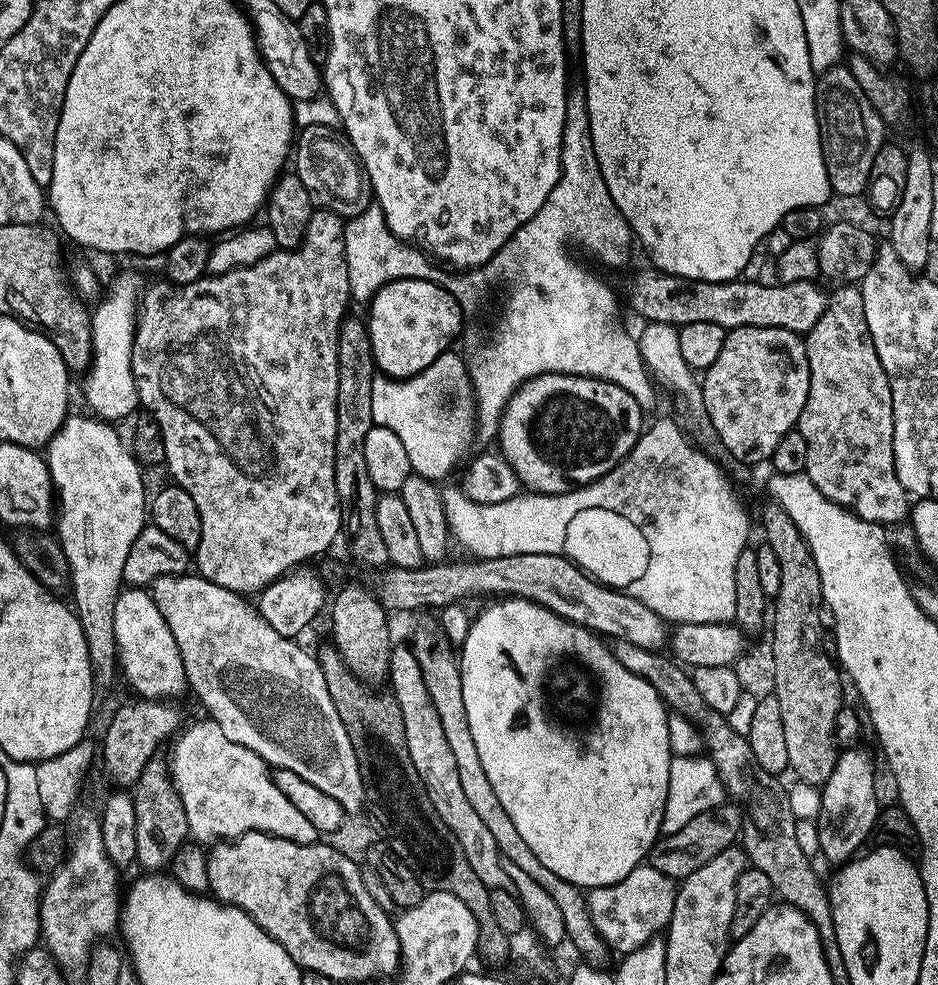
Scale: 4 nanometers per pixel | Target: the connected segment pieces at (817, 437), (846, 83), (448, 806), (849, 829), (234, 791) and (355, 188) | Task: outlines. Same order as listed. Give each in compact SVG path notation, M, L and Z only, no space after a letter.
M840 286L837 289L836 293L831 293L822 318L818 318L818 322L814 322L814 326L807 332L804 340L806 358L810 362L810 390L806 398L806 406L802 406L798 431L802 434L802 438L806 438L806 475L810 478L810 482L814 482L816 489L830 502L841 504L854 515L862 517L863 520L891 526L891 524L898 523L899 520L907 521L909 519L910 496L904 491L902 482L898 480L896 463L894 462L894 410L892 409L890 382L886 370L878 358L878 350L874 350L870 330L866 326L866 306L862 304L862 294L859 287Z
M837 66L823 73L819 77L818 88L816 117L832 191L837 197L863 197L868 191L874 154L878 154L878 150L886 142L884 119L877 114L874 106L870 106L870 98L862 94L862 86L854 82L852 72L847 66Z
M397 643L390 654L387 683L390 685L392 697L402 710L402 726L406 726L406 746L410 746L410 758L414 762L414 770L418 770L418 778L422 778L422 786L442 822L454 834L458 846L462 846L462 854L466 854L466 862L470 862L470 870L478 874L478 878L489 890L508 890L512 883L506 874L498 846L494 842L494 834L486 830L482 818L478 818L466 793L462 791L458 779L458 766L454 766L454 754L442 734L442 722L438 719L438 710L434 710L434 702L430 702L430 690L426 690L426 682L422 678L422 666L418 666L418 658L407 643Z
M863 747L845 749L836 759L830 778L821 787L820 810L816 814L819 848L823 859L833 864L847 863L875 831L880 813L874 762Z
M211 718L203 719L188 729L185 727L175 737L176 745L172 748L170 759L172 784L186 812L189 837L201 846L211 846L221 838L235 838L247 832L264 832L267 836L286 838L299 844L317 843L318 833L314 826L302 815L302 810L298 810L298 806L294 806L294 802L290 802L290 798L278 790L275 779L270 775L269 765L258 754L254 754L254 750L246 750L246 746L226 738L218 722Z
M330 126L299 129L294 140L294 164L295 160L294 175L302 178L302 186L306 186L317 209L351 218L362 214L373 203L374 197L364 167L343 131Z

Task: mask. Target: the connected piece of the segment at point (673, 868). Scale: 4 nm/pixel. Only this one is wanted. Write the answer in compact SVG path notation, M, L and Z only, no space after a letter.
M725 802L716 808L698 814L682 826L682 830L674 830L669 836L661 835L660 839L652 845L650 863L654 870L672 877L679 882L684 877L694 874L694 870L706 866L710 858L722 854L722 850L733 847L742 832L742 812L735 803Z

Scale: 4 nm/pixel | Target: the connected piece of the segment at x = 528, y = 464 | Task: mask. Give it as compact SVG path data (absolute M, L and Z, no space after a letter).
M557 372L542 374L541 376L535 376L532 380L527 380L525 384L514 392L505 406L498 433L498 443L500 442L501 446L498 450L504 460L513 467L521 485L527 491L541 492L543 496L557 496L563 492L570 492L573 488L591 484L592 481L605 476L610 470L614 470L614 466L622 463L630 454L632 447L638 442L640 433L646 424L644 416L645 413L638 406L638 402L634 402L634 398L630 394L626 394L626 390L622 390L622 386L611 384L608 380L595 380L593 376L571 376L570 374L558 374Z

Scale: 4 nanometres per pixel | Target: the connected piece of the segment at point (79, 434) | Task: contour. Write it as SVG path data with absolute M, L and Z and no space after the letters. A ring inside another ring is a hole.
M76 414L69 415L68 419L64 421L63 426L54 434L52 441L46 446L46 459L48 462L48 469L50 470L50 478L52 479L54 496L58 501L58 519L55 521L54 528L58 533L58 539L62 546L62 550L66 554L68 575L70 577L70 593L72 592L73 600L71 600L71 603L74 605L76 617L80 619L82 634L86 634L86 646L90 654L92 674L95 683L100 685L108 684L115 676L118 676L118 657L116 655L116 639L114 638L114 602L118 598L120 589L124 584L124 567L126 566L126 558L130 554L130 546L134 546L134 538L138 538L138 534L146 527L146 496L144 500L143 476L145 473L142 471L142 465L140 465L136 457L132 455L127 444L124 443L121 433L117 431L111 423L105 422L95 415L87 415L88 416L76 416Z

